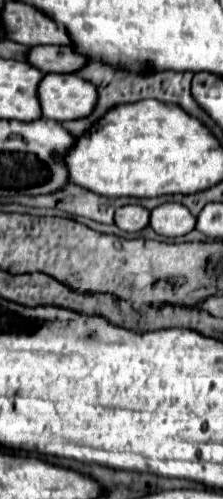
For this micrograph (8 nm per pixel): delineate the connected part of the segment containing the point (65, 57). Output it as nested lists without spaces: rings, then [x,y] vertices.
[[[34,46],[28,54],[28,62],[46,74],[74,74],[88,64],[88,60],[70,46]]]

